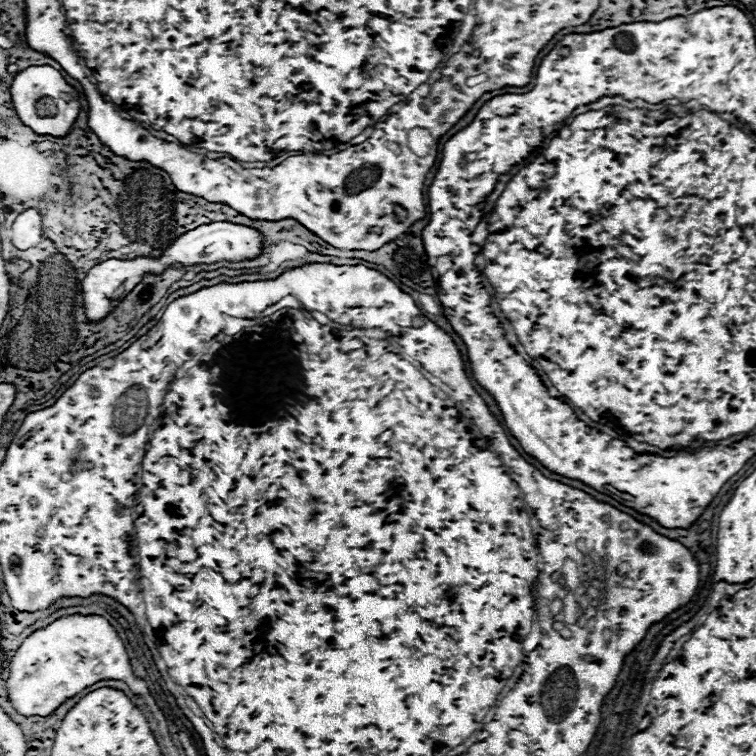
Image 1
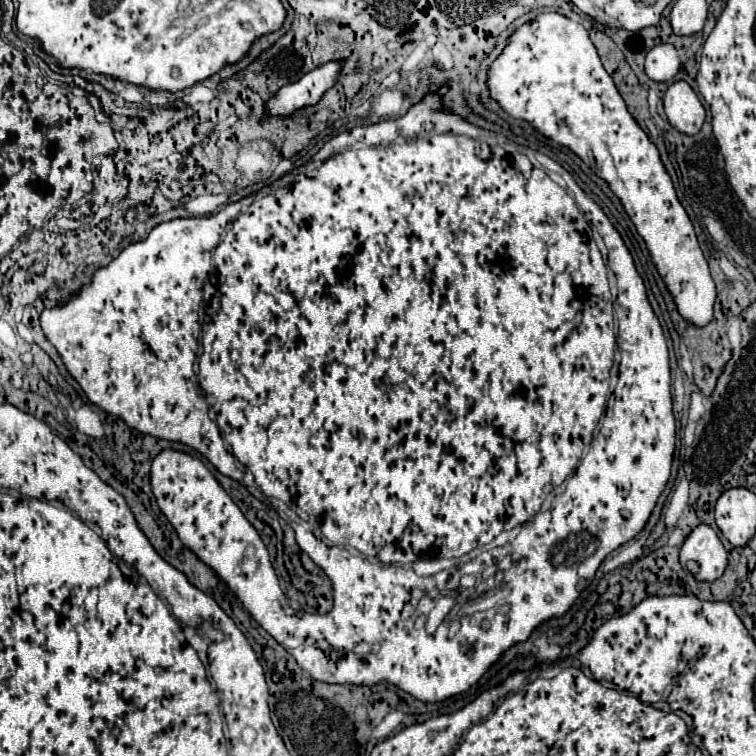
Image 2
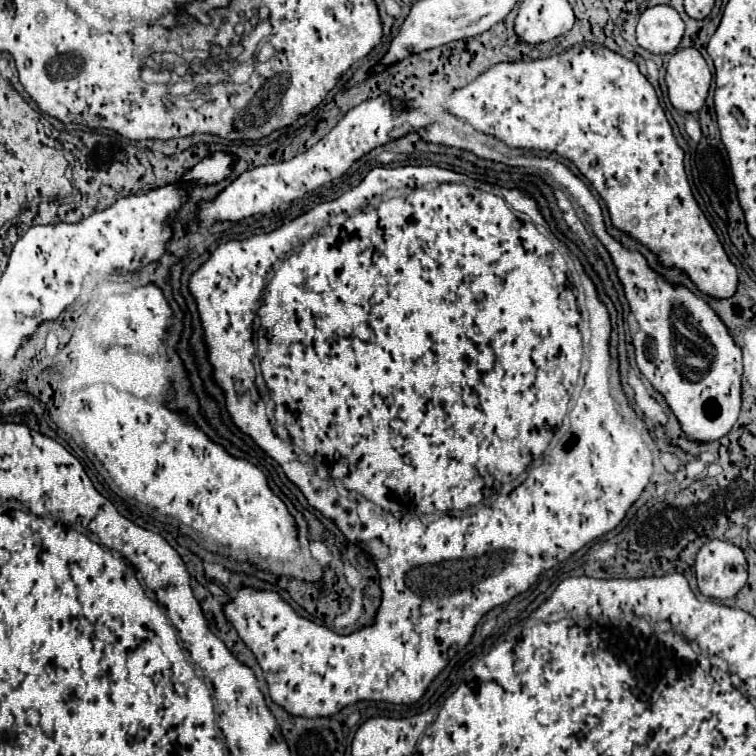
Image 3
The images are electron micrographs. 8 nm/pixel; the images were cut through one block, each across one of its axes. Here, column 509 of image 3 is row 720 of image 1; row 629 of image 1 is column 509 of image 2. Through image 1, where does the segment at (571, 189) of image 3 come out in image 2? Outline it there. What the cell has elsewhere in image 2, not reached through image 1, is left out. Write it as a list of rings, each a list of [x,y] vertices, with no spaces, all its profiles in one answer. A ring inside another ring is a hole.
[[[558,12],[538,14],[532,22],[526,22],[512,34],[508,46],[502,50],[502,54],[488,72],[488,88],[490,96],[510,116],[530,122],[546,138],[570,148],[574,154],[582,158],[584,164],[588,164],[602,180],[610,184],[612,192],[620,198],[624,210],[634,222],[638,234],[644,238],[652,262],[656,264],[664,284],[674,296],[678,312],[694,326],[706,326],[712,320],[716,288],[708,264],[698,246],[694,226],[674,192],[672,180],[660,160],[658,148],[650,142],[646,132],[630,116],[624,98],[620,96],[614,80],[604,70],[586,28]]]

